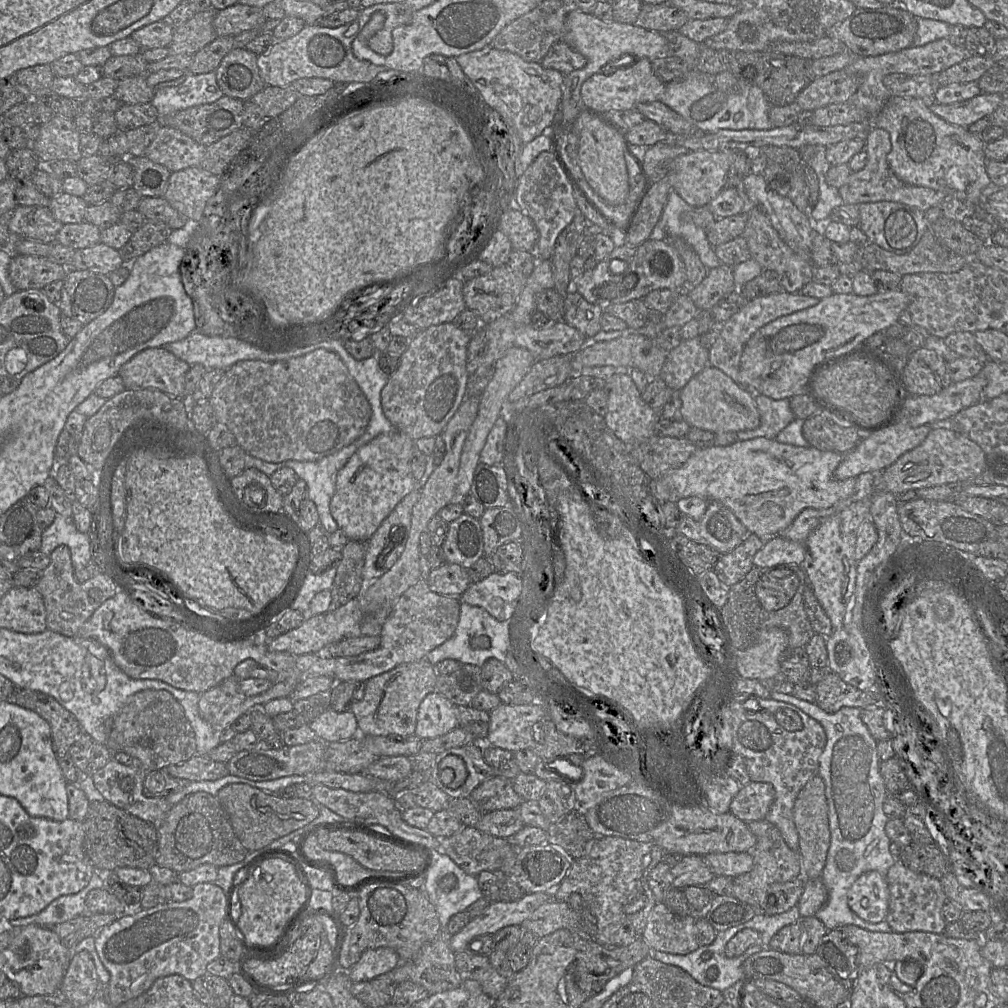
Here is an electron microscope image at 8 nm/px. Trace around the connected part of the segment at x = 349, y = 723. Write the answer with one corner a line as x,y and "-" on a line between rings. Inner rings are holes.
329,708
309,726
315,732
316,738
325,743
344,741
358,735
357,720
350,710
337,712

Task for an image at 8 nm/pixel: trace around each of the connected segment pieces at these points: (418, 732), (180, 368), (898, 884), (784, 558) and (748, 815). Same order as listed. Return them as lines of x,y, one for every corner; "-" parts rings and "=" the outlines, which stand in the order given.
436,691
429,693
419,706
414,735
428,740
458,727
457,707
=
164,347
147,348
121,366
118,375
126,389
158,389
169,396
184,397
185,376
190,365
=
897,860
886,875
889,890
889,908
886,921
892,932
929,932
943,934
946,923
943,906
948,901
940,879
926,874
916,873
=
781,536
766,540
754,555
753,566
768,568
783,564
801,565
805,558
805,543
798,543
=
751,782
742,787
730,804
730,812
745,823
764,820
774,801
771,784

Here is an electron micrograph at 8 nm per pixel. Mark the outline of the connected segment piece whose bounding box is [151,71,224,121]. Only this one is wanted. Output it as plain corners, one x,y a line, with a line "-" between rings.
214,71
203,74
187,73
181,83
154,90
151,103
157,110
160,121
162,118
167,118
168,116
188,108
215,102
222,96
224,96
224,94
218,86

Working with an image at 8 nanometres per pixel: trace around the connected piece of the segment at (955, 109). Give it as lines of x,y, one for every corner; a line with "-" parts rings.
1002,94
979,95
953,104
930,103
931,111
946,122
968,128
984,117
990,117
1003,100

